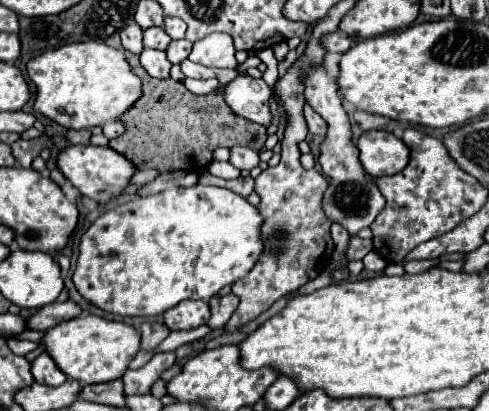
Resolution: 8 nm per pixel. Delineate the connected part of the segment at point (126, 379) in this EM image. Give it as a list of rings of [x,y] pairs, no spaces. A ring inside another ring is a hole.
[[[174,351],[156,353],[142,369],[126,371],[122,375],[124,393],[126,395],[148,395],[150,393],[150,385],[154,381],[158,381],[158,377],[160,377],[160,367],[170,367],[168,359],[172,359],[172,357],[176,357]]]

